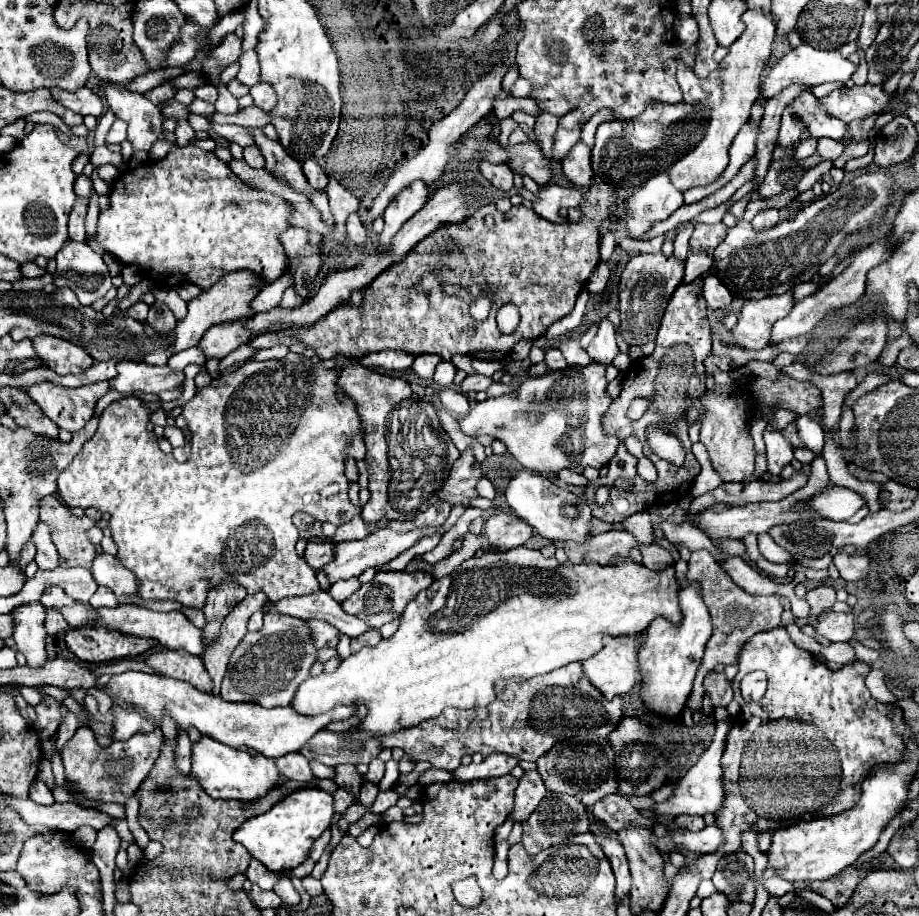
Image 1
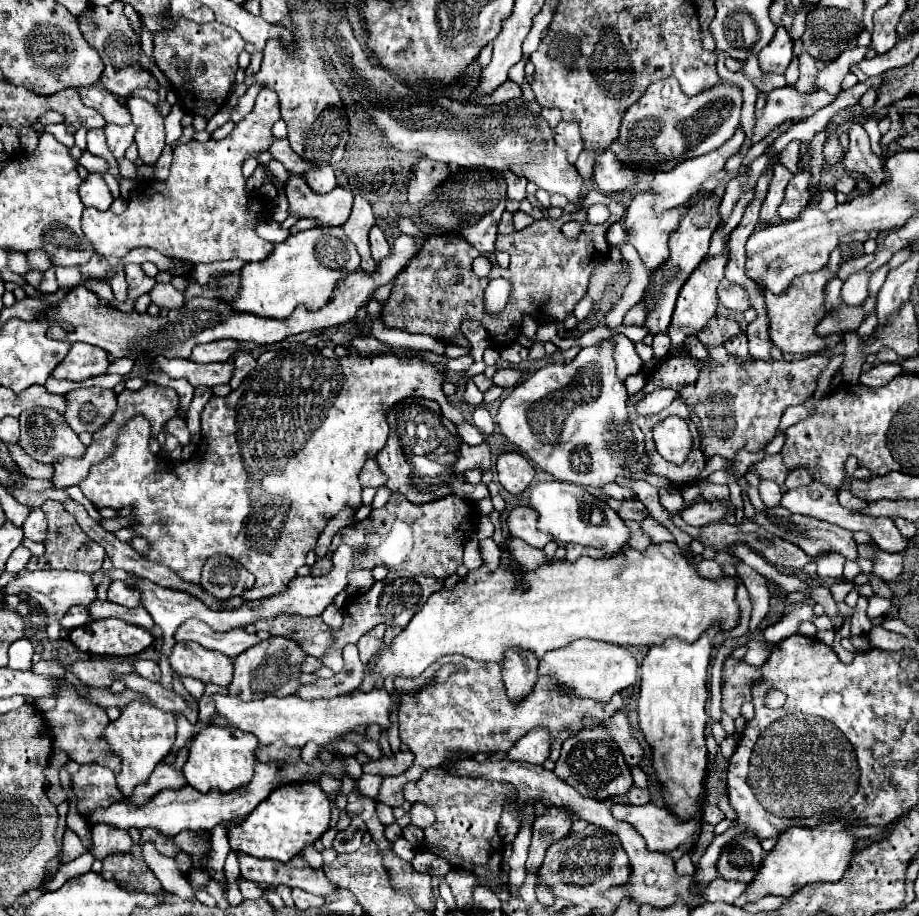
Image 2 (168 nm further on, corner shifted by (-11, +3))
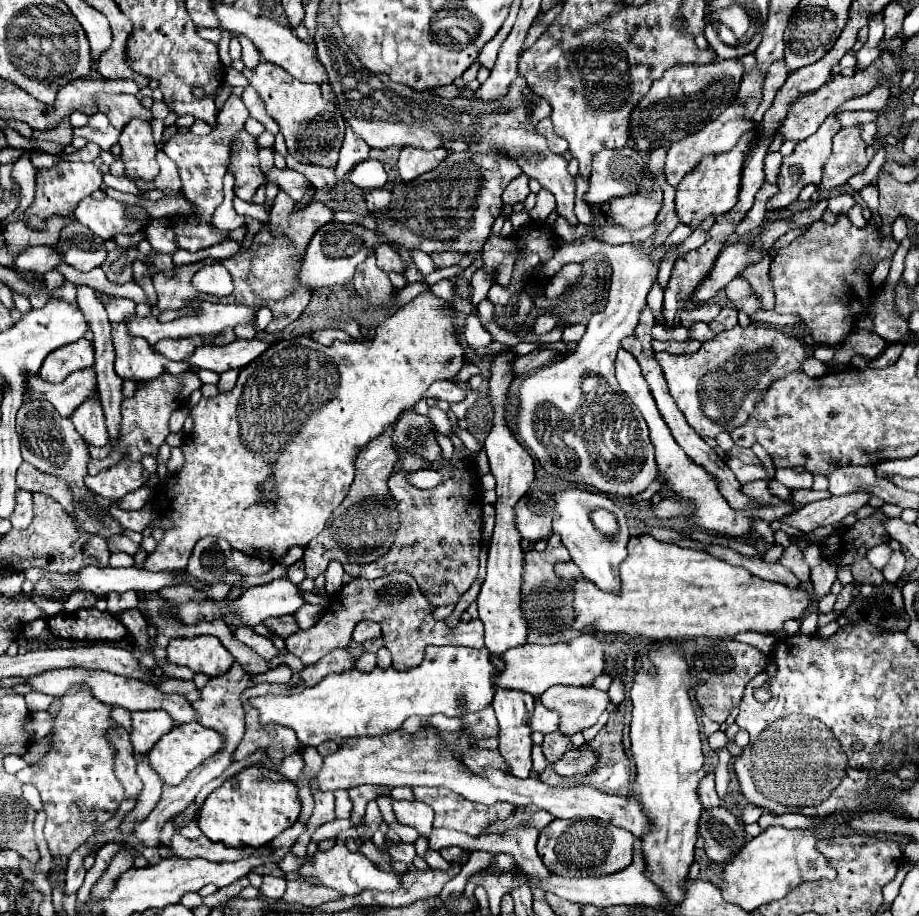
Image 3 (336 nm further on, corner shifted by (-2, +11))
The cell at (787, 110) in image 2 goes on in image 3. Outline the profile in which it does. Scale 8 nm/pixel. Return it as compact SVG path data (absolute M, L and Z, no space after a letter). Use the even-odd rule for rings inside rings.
M734 102L716 120L710 120L700 132L692 134L692 136L686 136L684 140L672 144L670 150L668 150L668 156L666 156L666 180L668 180L668 184L676 186L706 154L722 154L722 152L732 150L736 146L738 138L742 136L742 132L746 132L754 124L752 120L742 120L740 118L742 112L744 112L744 106Z

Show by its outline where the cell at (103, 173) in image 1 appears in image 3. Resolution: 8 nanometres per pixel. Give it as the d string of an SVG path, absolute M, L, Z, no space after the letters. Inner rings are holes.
M98 112L92 114L88 118L88 124L78 130L78 136L84 136L88 142L98 144L102 150L110 150L118 142L120 132L108 122L108 118L102 112Z

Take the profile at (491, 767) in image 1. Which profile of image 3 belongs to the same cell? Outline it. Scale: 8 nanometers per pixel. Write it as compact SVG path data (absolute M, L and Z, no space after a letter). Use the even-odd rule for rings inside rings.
M536 702L536 710L534 710L534 718L532 718L532 730L540 730L544 734L558 730L558 720L560 714L554 710L548 710L542 702Z

